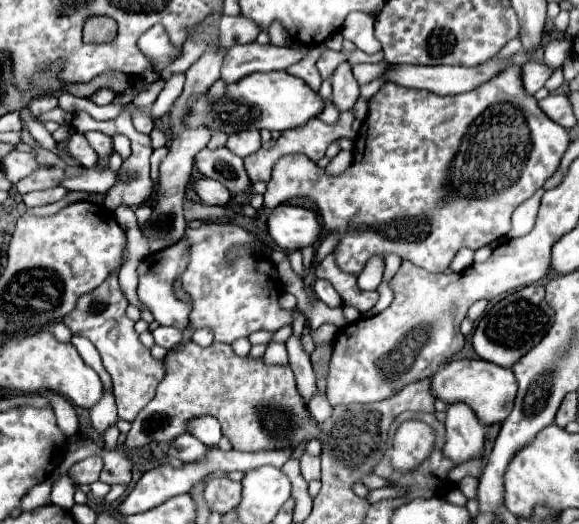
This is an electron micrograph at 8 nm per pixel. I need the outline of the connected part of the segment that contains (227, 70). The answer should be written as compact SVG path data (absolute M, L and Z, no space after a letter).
M243 44L243 46L233 46L221 66L221 80L231 84L239 82L241 78L253 74L253 72L271 72L271 70L287 70L287 66L299 62L307 54L307 48L295 50L295 48L281 48L281 46L271 46L271 44Z

